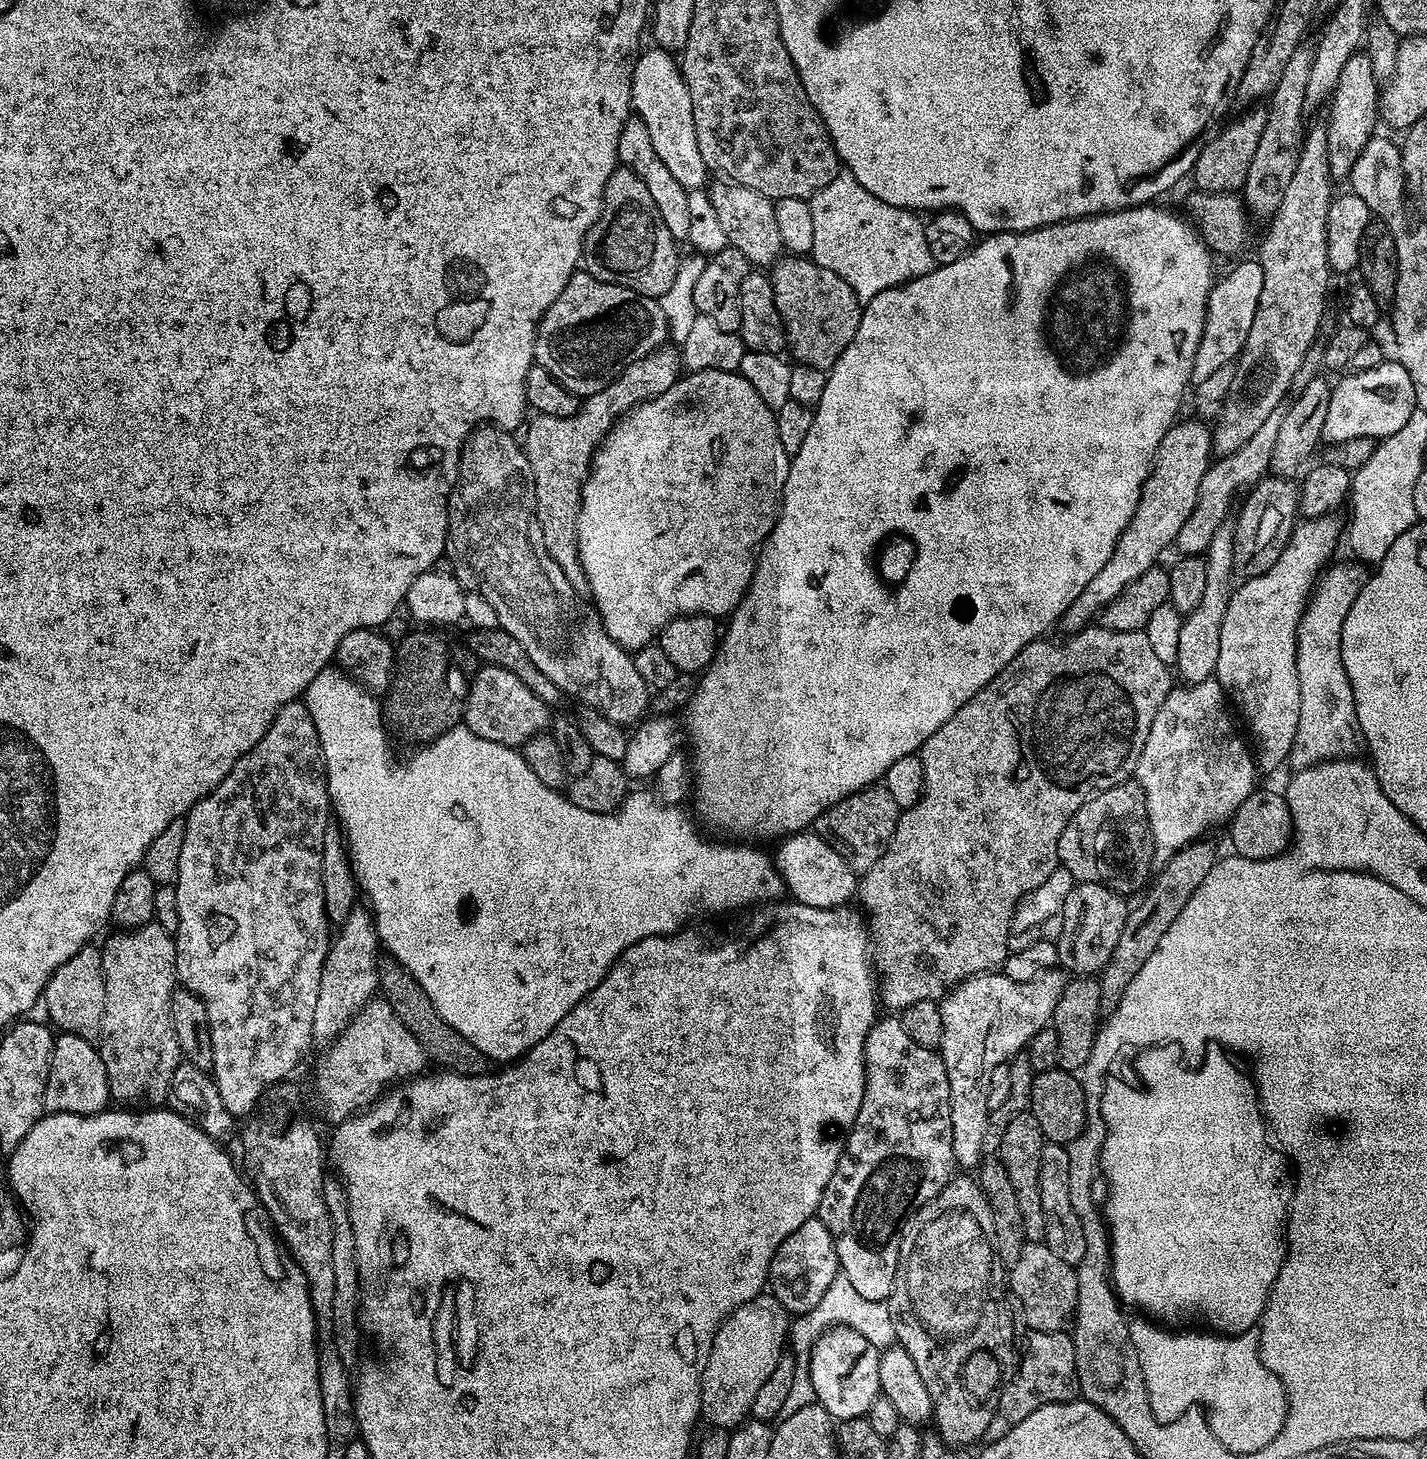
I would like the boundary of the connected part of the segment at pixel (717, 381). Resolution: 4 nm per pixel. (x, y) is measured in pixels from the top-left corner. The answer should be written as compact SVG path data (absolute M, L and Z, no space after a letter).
M739 371L688 372L681 375L680 379L674 382L674 386L670 386L670 390L658 394L654 399L640 404L620 417L592 457L592 467L584 479L584 489L580 495L576 523L576 546L580 555L580 565L586 574L587 595L592 596L591 603L606 634L610 634L610 638L614 638L614 642L618 642L623 648L635 650L653 643L659 637L660 631L677 616L724 618L731 614L740 605L750 586L756 569L758 549L776 524L789 459L786 450L782 450L782 442L778 442L775 411L768 408L766 402L762 402L762 398L758 398L758 390L754 390L754 386L750 386L750 382L746 382L746 378L740 375Z

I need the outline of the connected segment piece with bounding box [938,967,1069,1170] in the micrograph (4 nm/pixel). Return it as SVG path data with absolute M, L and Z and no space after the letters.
M1059 967L1047 968L1026 982L1014 982L999 971L981 972L956 985L943 1000L939 1001L942 1014L942 1042L938 1049L942 1062L946 1066L946 1078L950 1082L950 1122L952 1123L952 1145L957 1165L964 1170L979 1169L986 1153L982 1146L982 1137L988 1125L988 1087L990 1074L994 1074L994 1066L1008 1064L1019 1057L1027 1049L1030 1038L1038 1034L1038 1030L1049 1027L1054 1006L1058 1006L1058 998L1062 998L1062 990L1068 985L1069 977Z

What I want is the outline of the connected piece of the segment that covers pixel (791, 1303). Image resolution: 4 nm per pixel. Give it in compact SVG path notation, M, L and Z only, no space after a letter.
M813 1218L802 1222L802 1226L798 1226L798 1230L794 1230L794 1234L790 1234L790 1238L778 1246L770 1262L767 1287L787 1312L799 1314L818 1306L830 1282L834 1282L838 1275L841 1275L840 1259L834 1246L834 1237L818 1218Z

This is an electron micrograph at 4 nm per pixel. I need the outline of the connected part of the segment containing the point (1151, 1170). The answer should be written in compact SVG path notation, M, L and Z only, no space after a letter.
M1209 1043L1200 1061L1200 1068L1196 1071L1196 1146L1184 1146L1184 1138L1160 1138L1160 1134L1146 1134L1146 1122L1140 1116L1142 1112L1124 1112L1126 1108L1106 1108L1108 1104L1101 1104L1105 1140L1100 1151L1099 1167L1103 1183L1104 1180L1108 1183L1108 1201L1103 1201L1102 1212L1106 1217L1108 1238L1112 1246L1112 1287L1115 1288L1121 1305L1129 1309L1137 1308L1137 1313L1147 1314L1160 1322L1180 1320L1183 1316L1201 1316L1208 1323L1205 1325L1209 1329L1223 1334L1251 1332L1259 1325L1270 1290L1282 1270L1288 1210L1294 1187L1294 1172L1290 1161L1270 1139L1257 1085L1245 1069L1244 1073L1242 1069L1232 1065L1231 1058L1233 1059L1221 1045Z

